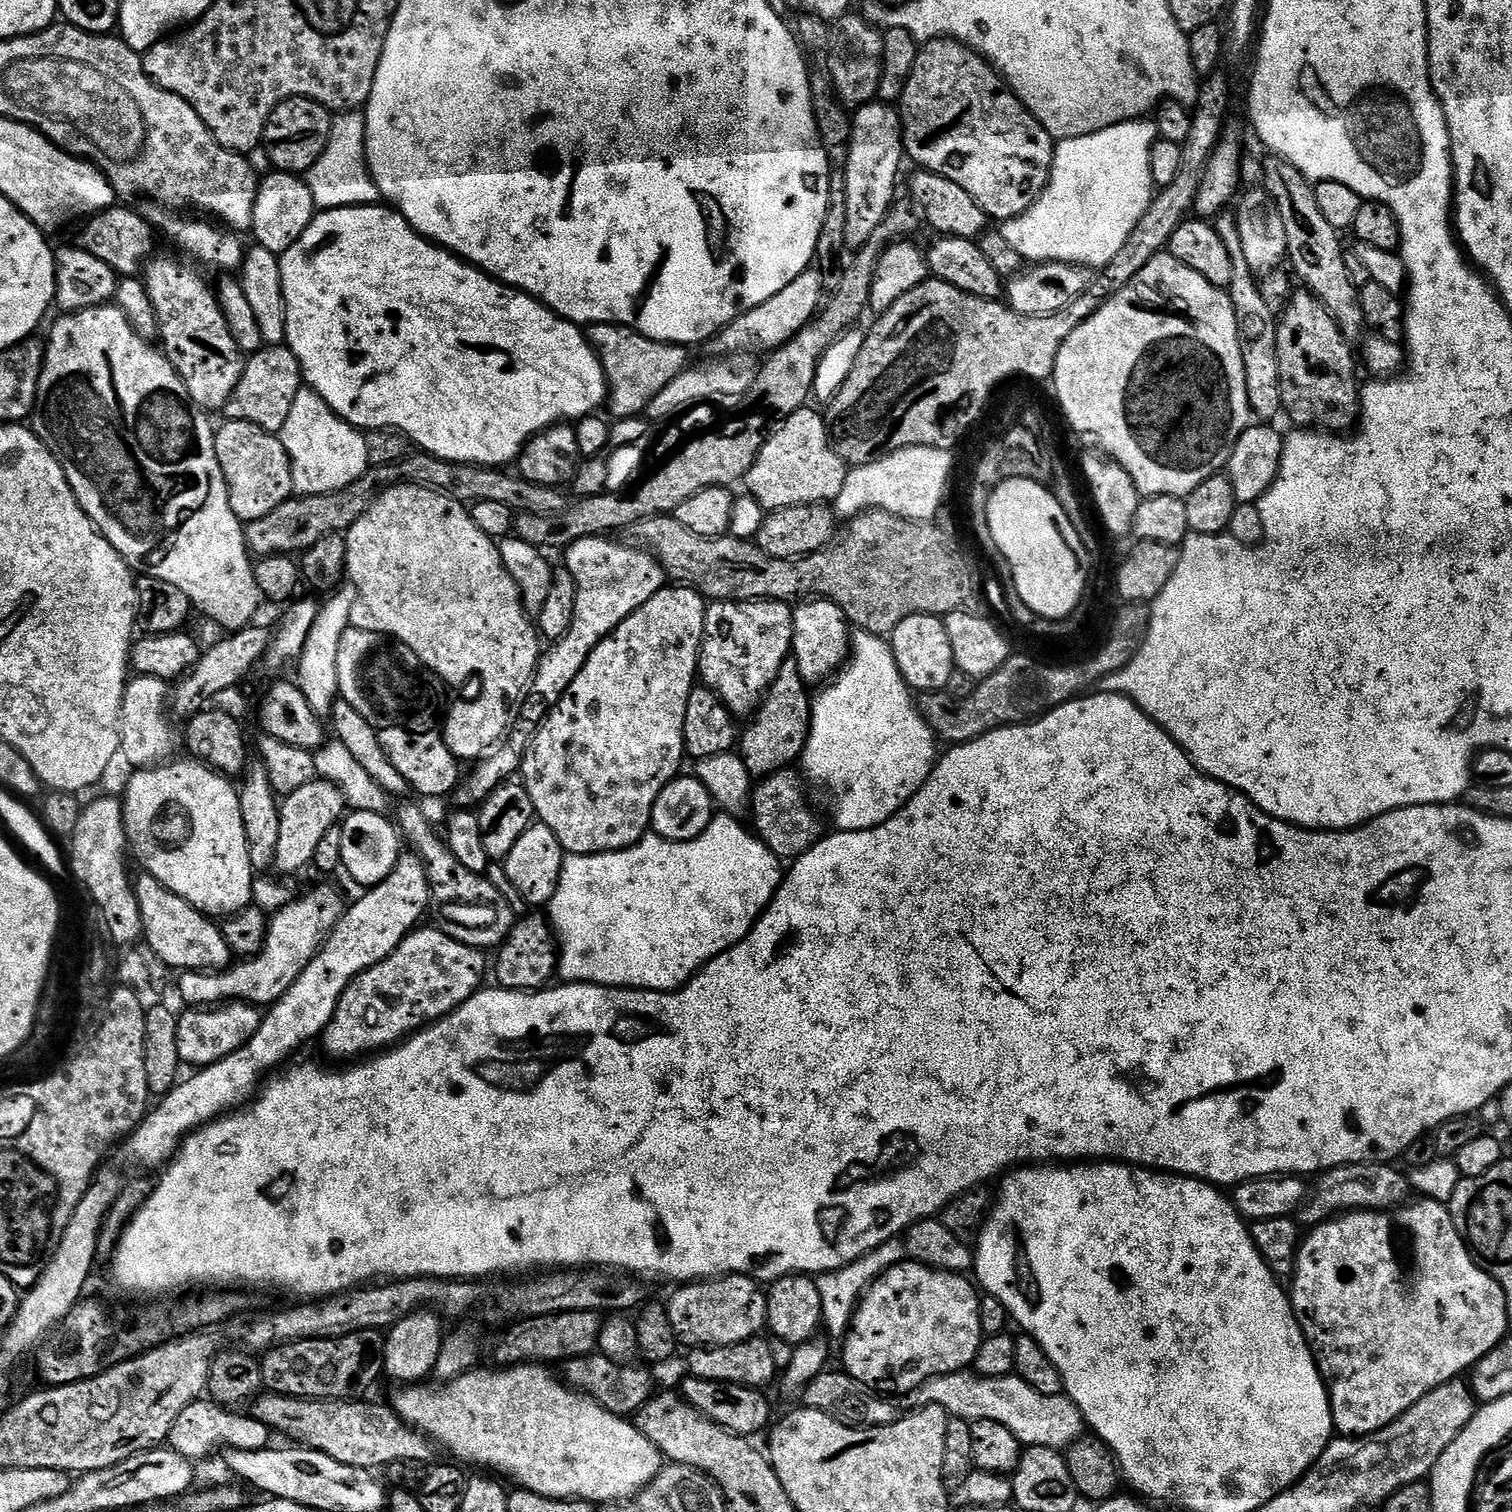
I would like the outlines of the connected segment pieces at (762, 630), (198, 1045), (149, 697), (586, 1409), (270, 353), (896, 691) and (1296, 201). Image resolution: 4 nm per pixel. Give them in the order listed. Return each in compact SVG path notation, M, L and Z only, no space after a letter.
M742 600L712 602L704 614L704 642L700 645L698 676L703 687L717 692L720 701L731 710L733 717L751 717L763 695L774 682L782 662L792 650L792 608L783 600Z
M228 1002L223 1006L212 1006L207 1010L184 1010L178 1016L178 1054L181 1065L199 1070L218 1063L222 1058L234 1054L258 1030L262 1019L259 1007L247 1002Z
M136 676L129 679L124 688L120 711L120 752L133 764L133 769L150 768L177 755L178 732L172 729L173 721L166 711L169 700L169 685L156 676Z
M513 1364L511 1366L501 1367L500 1372L480 1372L481 1370L469 1370L464 1375L459 1376L457 1380L447 1381L440 1389L435 1392L432 1388L424 1388L428 1386L404 1386L399 1389L400 1393L394 1401L394 1409L400 1419L411 1428L429 1436L437 1445L446 1453L453 1452L457 1456L457 1461L463 1462L465 1465L477 1464L477 1469L488 1470L484 1468L493 1468L501 1477L509 1476L521 1489L533 1492L539 1496L546 1498L554 1498L555 1500L586 1500L593 1506L602 1504L615 1504L631 1500L637 1496L643 1488L648 1487L652 1483L654 1477L659 1474L662 1467L662 1457L658 1449L650 1442L650 1438L637 1430L635 1423L631 1419L623 1416L615 1416L610 1410L606 1410L597 1400L590 1396L585 1396L583 1392L576 1391L575 1388L569 1388L563 1379L552 1377L553 1369L543 1364Z
M284 344L266 346L261 352L256 352L244 360L244 369L238 378L238 386L234 386L234 394L224 403L222 416L224 420L237 420L238 422L254 422L254 426L262 426L262 430L277 434L286 426L286 418L294 407L294 398L298 398L302 387L302 373L300 363L292 349Z
M853 631L850 651L842 667L821 688L824 689L817 696L815 693L812 700L812 725L798 761L799 771L807 783L809 780L832 795L832 820L839 831L861 832L877 828L891 820L892 815L924 787L938 759L938 737L921 716L917 701L898 670L892 645L885 637Z
M1279 158L1265 159L1262 164L1262 184L1272 201L1276 204L1278 214L1282 214L1282 226L1286 226L1286 246L1288 247L1287 263L1307 291L1312 292L1326 306L1330 318L1338 326L1340 333L1350 342L1356 342L1365 335L1366 325L1360 290L1350 282L1350 274L1346 274L1344 254L1345 245L1340 245L1341 233L1318 210L1318 198L1315 187L1294 165Z

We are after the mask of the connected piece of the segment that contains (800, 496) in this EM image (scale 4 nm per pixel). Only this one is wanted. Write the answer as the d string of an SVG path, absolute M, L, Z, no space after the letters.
M805 406L790 414L766 441L742 484L748 487L747 495L755 499L765 513L803 504L827 505L842 494L842 482L846 482L848 469L849 465L832 448L827 419L821 413L819 416L812 406Z

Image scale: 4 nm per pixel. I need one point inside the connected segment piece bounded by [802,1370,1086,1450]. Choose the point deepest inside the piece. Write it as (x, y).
(1039, 1421)

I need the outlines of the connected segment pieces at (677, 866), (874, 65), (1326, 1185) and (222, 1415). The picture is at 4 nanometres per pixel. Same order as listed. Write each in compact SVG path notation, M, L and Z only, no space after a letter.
M716 814L708 824L707 830L693 840L663 840L655 834L646 834L630 848L621 852L599 852L597 856L569 855L564 862L564 869L558 882L558 890L552 903L547 905L546 912L556 933L558 941L558 976L561 981L577 984L598 984L605 988L638 988L642 992L674 992L684 987L709 960L718 954L727 952L756 925L760 915L767 908L780 887L782 879L782 861L761 842L759 836L747 827L739 824L732 814Z
M860 14L843 16L831 25L826 49L826 75L832 81L840 103L849 109L861 108L862 105L871 104L879 97L883 41L881 29Z
M1391 1163L1379 1164L1340 1164L1337 1168L1325 1168L1315 1177L1307 1189L1304 1201L1294 1213L1297 1224L1311 1230L1318 1224L1325 1224L1341 1213L1353 1210L1378 1212L1397 1207L1409 1199L1409 1177Z
M201 1398L186 1406L182 1414L178 1414L174 1426L170 1426L166 1444L173 1452L182 1454L182 1458L199 1462L221 1450L262 1450L269 1447L268 1436L270 1430L267 1426L255 1420L252 1415L240 1410L221 1408L220 1405L213 1404L211 1399Z

